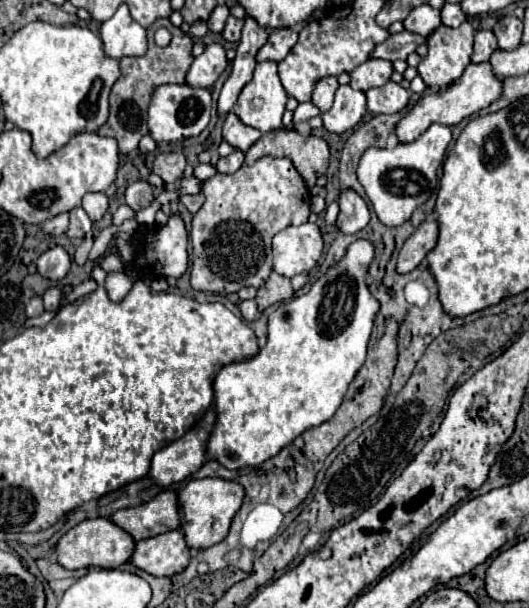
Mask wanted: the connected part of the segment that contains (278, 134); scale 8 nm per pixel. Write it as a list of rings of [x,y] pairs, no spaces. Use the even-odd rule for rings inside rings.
[[[285,127],[269,131],[255,141],[245,153],[245,165],[251,165],[265,155],[291,159],[307,187],[313,187],[317,175],[325,173],[329,165],[329,145],[325,139],[317,135],[305,137],[299,131]]]

